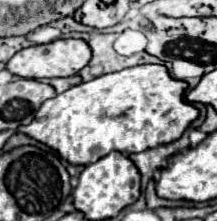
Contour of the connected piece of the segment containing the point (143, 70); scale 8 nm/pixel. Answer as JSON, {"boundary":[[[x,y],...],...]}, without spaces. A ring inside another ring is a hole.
{"boundary":[[[163,64],[131,66],[81,82],[45,100],[33,122],[21,126],[21,132],[57,150],[67,162],[87,166],[111,150],[133,154],[179,140],[199,116],[197,108],[185,102],[185,92],[187,82],[171,78]]]}

